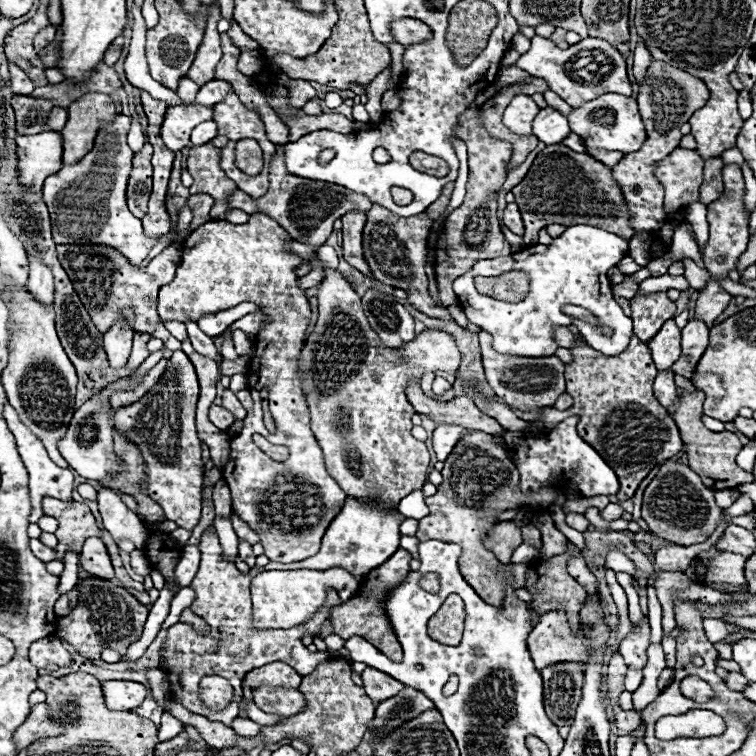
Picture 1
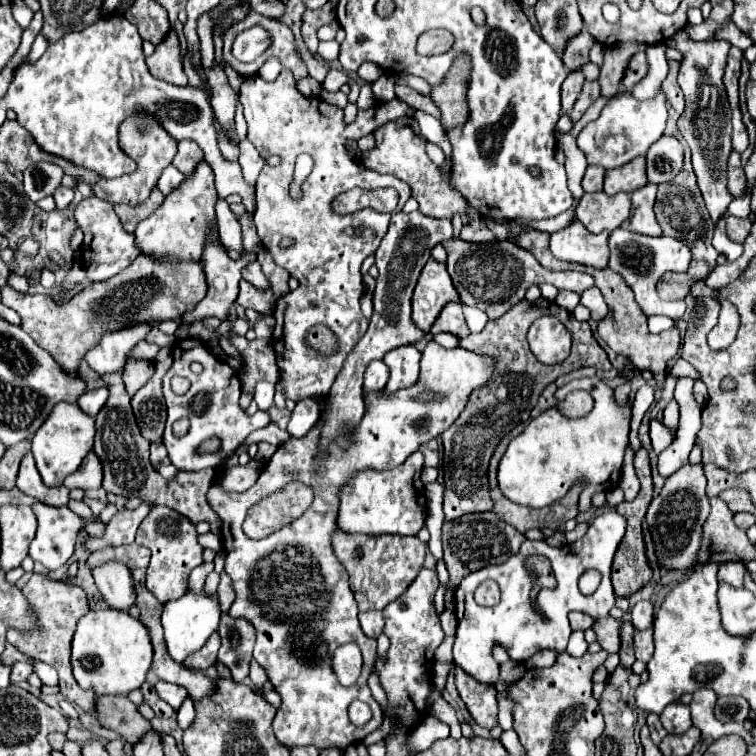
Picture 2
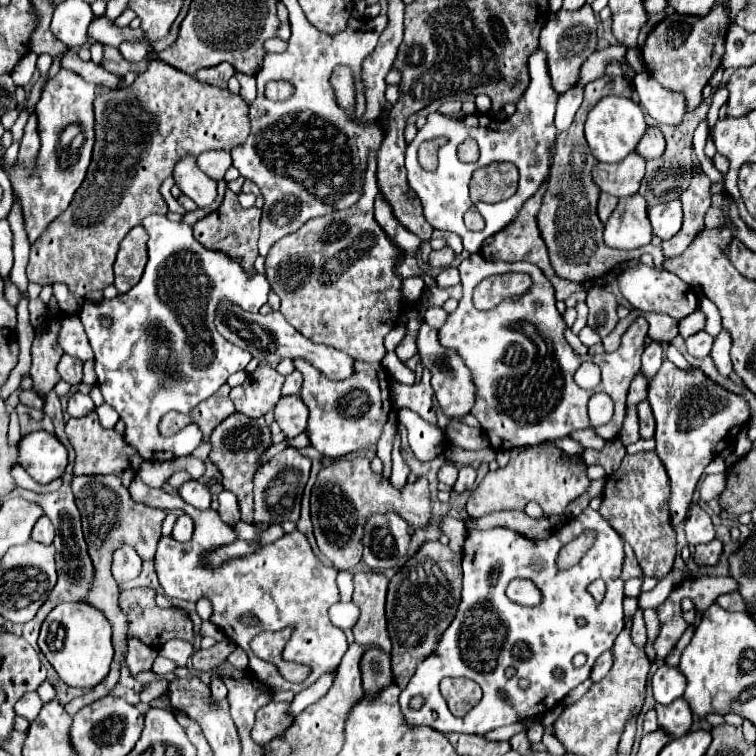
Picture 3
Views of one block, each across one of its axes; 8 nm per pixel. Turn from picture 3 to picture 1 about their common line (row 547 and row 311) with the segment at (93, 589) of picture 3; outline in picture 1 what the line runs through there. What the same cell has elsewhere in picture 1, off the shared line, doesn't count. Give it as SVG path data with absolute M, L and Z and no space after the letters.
M178 242L170 244L144 268L130 264L118 250L104 244L60 244L56 250L60 264L66 268L98 332L108 332L114 326L114 322L118 322L122 308L130 308L134 312L134 320L132 320L134 332L152 334L156 326L162 324L156 312L158 290L174 278L182 254L182 244Z

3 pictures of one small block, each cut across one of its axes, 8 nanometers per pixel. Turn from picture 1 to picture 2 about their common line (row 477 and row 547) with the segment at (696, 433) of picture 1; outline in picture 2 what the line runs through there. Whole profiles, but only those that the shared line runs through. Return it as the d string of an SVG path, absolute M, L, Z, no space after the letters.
M714 498L710 500L712 512L702 528L702 546L698 550L698 564L706 562L706 552L710 562L718 560L718 554L728 554L720 560L732 560L732 562L750 562L754 554L754 546L748 542L746 532L740 530L732 522L732 512L728 506Z

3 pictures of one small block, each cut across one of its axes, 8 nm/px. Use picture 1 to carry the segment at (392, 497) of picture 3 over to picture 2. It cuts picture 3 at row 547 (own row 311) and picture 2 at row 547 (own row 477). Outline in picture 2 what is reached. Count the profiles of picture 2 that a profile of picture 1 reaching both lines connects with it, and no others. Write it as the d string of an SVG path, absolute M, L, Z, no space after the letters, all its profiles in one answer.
M334 530L332 550L350 574L350 586L360 612L382 610L396 600L416 578L426 556L426 544L420 542L418 536L398 538L392 534L378 534L378 538L366 538L366 534L346 534L342 530Z

